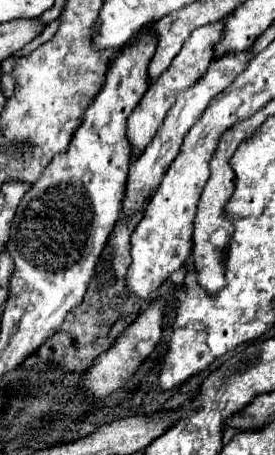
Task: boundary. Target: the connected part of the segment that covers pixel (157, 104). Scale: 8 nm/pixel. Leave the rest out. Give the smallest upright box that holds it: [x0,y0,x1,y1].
[127,21,225,151]

